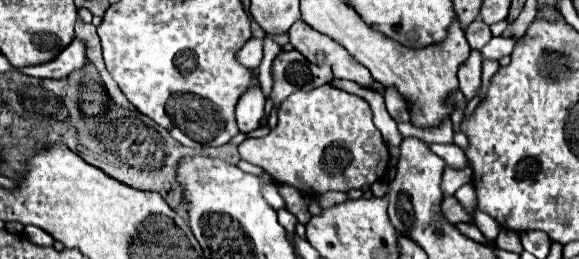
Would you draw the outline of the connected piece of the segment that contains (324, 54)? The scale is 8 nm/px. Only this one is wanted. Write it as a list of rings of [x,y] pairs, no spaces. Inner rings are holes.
[[[297,20],[289,28],[289,40],[293,48],[297,48],[309,62],[331,66],[335,78],[353,80],[363,88],[371,88],[371,84],[375,82],[369,70],[355,62],[343,46],[333,42],[329,36],[309,28],[303,20]]]

